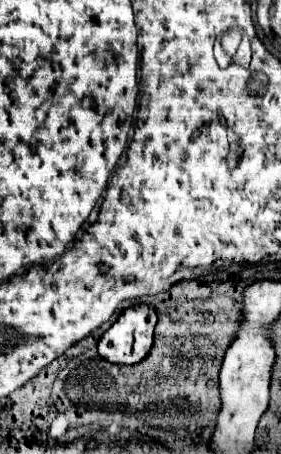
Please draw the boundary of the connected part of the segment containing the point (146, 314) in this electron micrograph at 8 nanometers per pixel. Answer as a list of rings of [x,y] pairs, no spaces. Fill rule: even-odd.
[[[150,306],[126,308],[98,342],[98,354],[112,364],[138,364],[152,348],[156,310]]]

